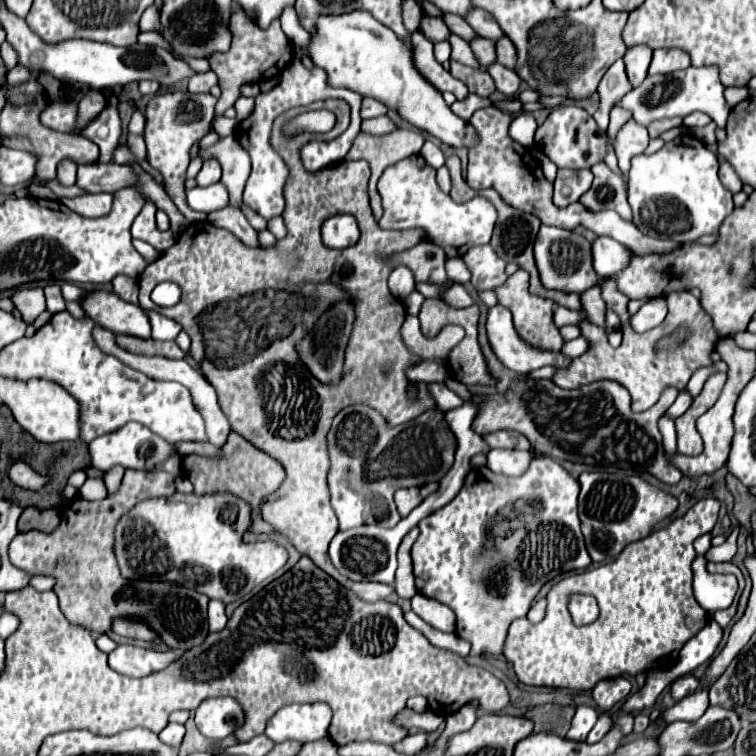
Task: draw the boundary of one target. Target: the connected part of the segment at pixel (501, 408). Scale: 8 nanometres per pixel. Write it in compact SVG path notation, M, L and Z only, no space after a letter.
M525 377L525 389L517 389L517 393L473 395L473 401L477 401L477 415L473 425L483 425L483 401L493 401L493 431L517 429L531 441L535 455L549 455L559 461L603 465L603 467L609 465L631 471L641 469L655 475L659 481L673 485L679 483L683 475L663 457L665 449L661 443L661 433L657 429L657 419L671 407L675 397L677 389L671 387L665 389L661 393L661 399L649 411L635 413L633 419L633 411L629 409L629 393L617 381L603 379L573 391L565 391L557 387L551 379Z

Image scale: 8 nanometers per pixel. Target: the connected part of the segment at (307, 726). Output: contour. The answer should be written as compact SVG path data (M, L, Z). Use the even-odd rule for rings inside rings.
M293 703L279 709L269 721L265 735L275 741L295 739L299 743L319 741L327 735L331 723L331 709L325 703Z

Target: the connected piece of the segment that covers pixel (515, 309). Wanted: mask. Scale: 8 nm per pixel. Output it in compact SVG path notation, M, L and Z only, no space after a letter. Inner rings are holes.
M515 271L501 287L495 289L499 305L507 307L513 315L513 325L517 335L531 347L535 349L545 349L545 351L559 351L559 329L553 323L553 309L555 303L547 301L543 297L535 297L529 293L529 273L527 271Z

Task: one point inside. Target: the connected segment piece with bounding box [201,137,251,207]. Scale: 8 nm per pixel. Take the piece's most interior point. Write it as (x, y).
(235, 161)

